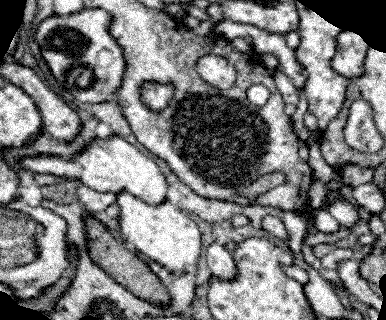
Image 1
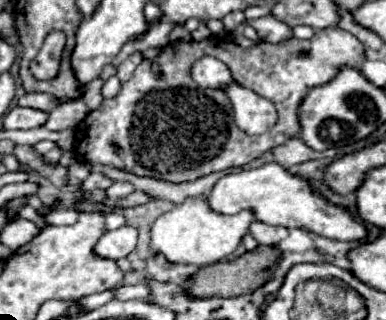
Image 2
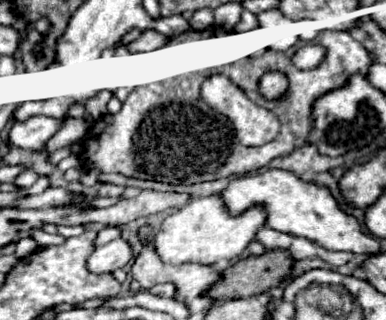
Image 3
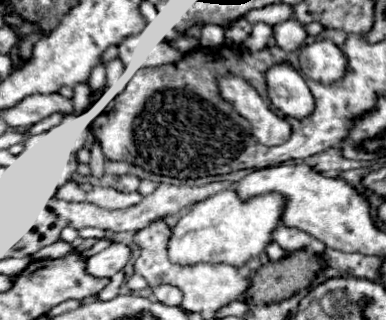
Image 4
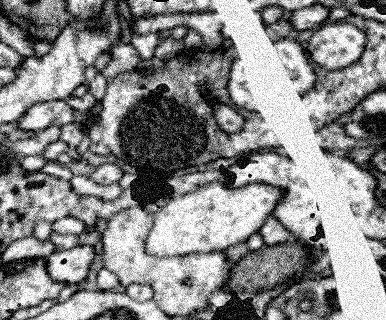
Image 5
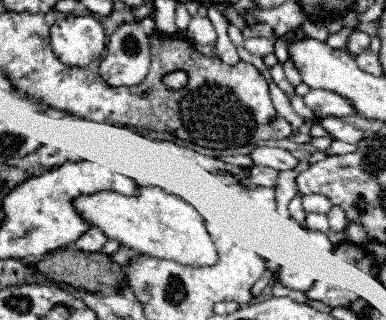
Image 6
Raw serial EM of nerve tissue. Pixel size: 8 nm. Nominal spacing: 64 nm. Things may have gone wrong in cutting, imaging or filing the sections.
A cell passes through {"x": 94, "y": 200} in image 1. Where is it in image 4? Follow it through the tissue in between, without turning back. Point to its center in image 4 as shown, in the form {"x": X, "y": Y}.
{"x": 289, "y": 238}

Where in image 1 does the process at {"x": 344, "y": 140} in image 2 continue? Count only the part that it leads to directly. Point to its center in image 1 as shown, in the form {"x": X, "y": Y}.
{"x": 77, "y": 50}

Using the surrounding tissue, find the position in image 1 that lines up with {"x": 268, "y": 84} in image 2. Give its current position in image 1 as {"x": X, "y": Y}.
{"x": 155, "y": 60}

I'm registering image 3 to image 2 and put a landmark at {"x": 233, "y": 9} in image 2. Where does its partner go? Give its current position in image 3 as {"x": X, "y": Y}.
{"x": 231, "y": 0}

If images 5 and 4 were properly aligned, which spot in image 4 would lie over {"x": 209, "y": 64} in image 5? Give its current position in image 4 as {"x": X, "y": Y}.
{"x": 239, "y": 68}

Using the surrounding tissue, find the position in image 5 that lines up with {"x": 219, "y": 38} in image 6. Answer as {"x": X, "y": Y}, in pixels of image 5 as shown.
{"x": 149, "y": 56}

